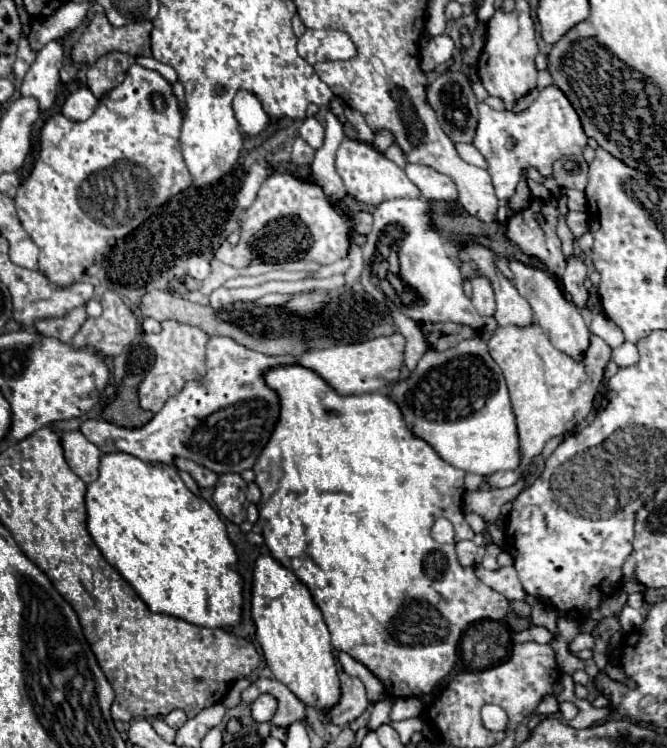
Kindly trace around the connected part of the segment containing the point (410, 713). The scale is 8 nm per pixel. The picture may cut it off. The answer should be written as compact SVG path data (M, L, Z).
M408 697L408 699L398 699L390 711L390 719L392 721L402 721L402 719L410 719L410 717L418 717L422 711L422 703L416 697Z

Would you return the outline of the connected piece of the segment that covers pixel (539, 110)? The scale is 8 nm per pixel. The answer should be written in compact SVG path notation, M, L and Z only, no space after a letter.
M548 85L546 89L540 91L536 101L522 113L494 111L488 105L480 103L478 105L478 127L476 127L472 145L488 161L486 171L490 173L494 181L496 197L510 199L516 191L518 181L522 179L524 167L534 167L544 177L553 177L552 164L556 160L554 153L582 155L586 149L586 135L582 131L576 111L572 109L564 93L556 89L554 85Z

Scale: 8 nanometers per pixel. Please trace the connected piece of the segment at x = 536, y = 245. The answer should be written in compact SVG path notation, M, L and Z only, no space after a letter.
M532 201L526 209L514 213L510 219L508 219L508 225L506 225L506 237L512 245L516 245L522 253L530 255L530 257L538 257L546 271L550 271L552 275L560 277L560 273L564 273L564 257L562 257L562 251L560 251L560 239L556 235L556 225L558 225L558 209L552 207L552 205L546 205L542 201Z

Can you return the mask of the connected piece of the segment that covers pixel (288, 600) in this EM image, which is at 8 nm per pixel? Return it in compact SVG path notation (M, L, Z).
M260 555L254 565L252 621L256 625L256 641L274 677L310 707L318 711L334 707L340 699L340 681L328 627L308 587L272 555Z

